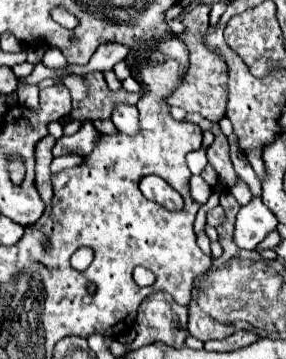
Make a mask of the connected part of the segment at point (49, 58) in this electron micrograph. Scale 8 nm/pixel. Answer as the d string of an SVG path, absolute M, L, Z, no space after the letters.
M59 49L46 50L41 62L49 69L53 69L53 71L65 71L67 65L69 65Z

